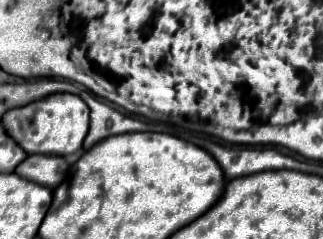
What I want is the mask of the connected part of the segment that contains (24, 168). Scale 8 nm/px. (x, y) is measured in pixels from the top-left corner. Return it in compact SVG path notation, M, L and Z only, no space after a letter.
M26 156L20 166L16 166L16 174L30 182L56 188L68 176L70 164L62 156Z

